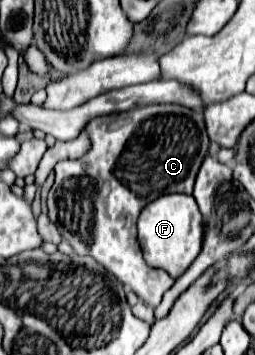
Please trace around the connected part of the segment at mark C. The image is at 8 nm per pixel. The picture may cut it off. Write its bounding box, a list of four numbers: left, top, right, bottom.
[47,111,209,307]

